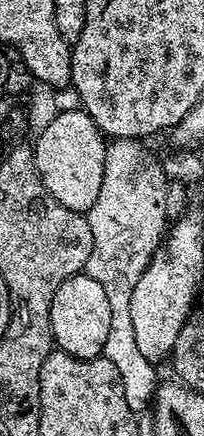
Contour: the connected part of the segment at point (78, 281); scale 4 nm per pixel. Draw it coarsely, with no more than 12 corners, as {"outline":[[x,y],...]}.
{"outline":[[85,273],[53,297],[54,346],[98,359],[109,297]]}

